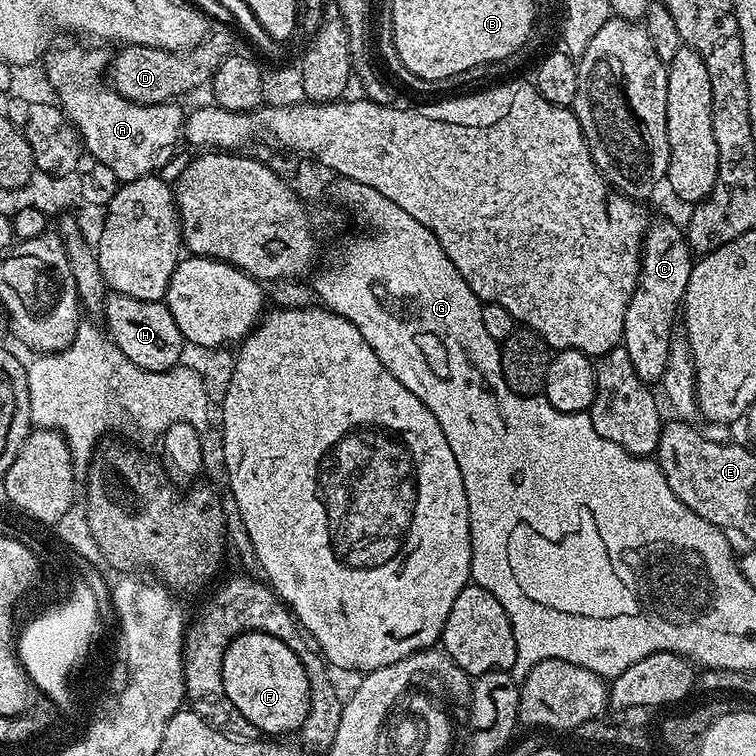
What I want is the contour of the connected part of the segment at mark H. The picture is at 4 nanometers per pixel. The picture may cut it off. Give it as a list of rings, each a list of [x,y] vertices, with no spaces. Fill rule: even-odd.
[[[112,294],[104,304],[102,319],[108,323],[106,332],[112,343],[118,350],[122,350],[122,354],[126,354],[126,358],[130,358],[130,362],[134,362],[134,366],[138,366],[141,372],[168,372],[181,363],[180,355],[183,354],[184,348],[186,349],[186,341],[178,330],[178,322],[174,322],[167,304],[158,300],[139,300]]]

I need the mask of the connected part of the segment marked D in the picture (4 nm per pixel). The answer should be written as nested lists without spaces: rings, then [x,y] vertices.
[[[216,30],[209,31],[200,44],[195,44],[182,52],[171,52],[154,46],[146,46],[143,42],[132,42],[121,48],[124,49],[113,58],[112,69],[106,72],[106,76],[110,81],[112,91],[135,104],[167,104],[173,98],[180,98],[176,96],[186,95],[191,90],[192,84],[207,85],[212,75],[218,70],[218,66],[222,66],[222,62],[226,62],[226,58],[230,58],[237,51],[235,34],[216,32]]]

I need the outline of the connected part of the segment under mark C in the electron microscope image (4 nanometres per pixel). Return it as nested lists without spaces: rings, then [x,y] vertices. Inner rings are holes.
[[[660,220],[649,223],[648,232],[644,235],[644,248],[640,252],[640,273],[634,294],[626,306],[626,318],[624,319],[624,338],[622,346],[626,354],[630,354],[630,362],[638,378],[645,382],[659,381],[664,371],[668,368],[670,358],[670,346],[674,339],[674,333],[678,328],[678,317],[682,312],[684,295],[686,294],[686,282],[690,282],[690,270],[694,263],[694,253],[688,244],[688,238],[683,227],[680,228],[672,220]]]

